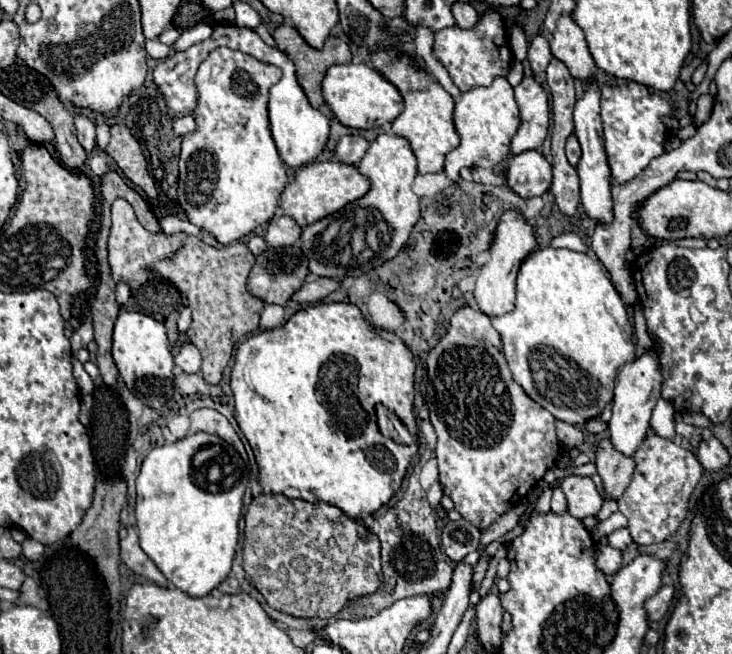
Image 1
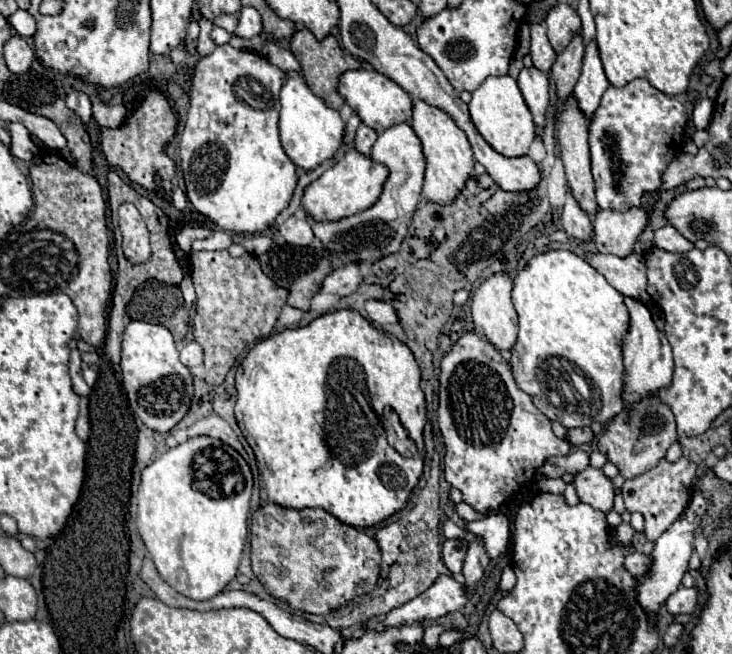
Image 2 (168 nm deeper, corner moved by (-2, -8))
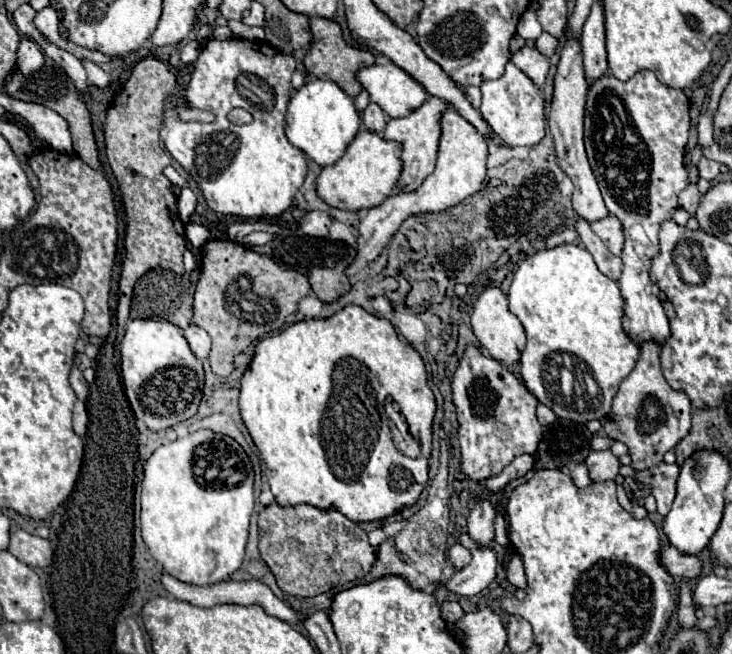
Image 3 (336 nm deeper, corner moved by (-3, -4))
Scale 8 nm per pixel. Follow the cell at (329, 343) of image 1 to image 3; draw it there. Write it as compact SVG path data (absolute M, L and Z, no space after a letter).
M349 304L345 306L343 310L335 312L333 316L329 318L319 318L319 320L301 320L301 322L295 322L293 326L289 326L285 332L281 334L273 334L269 338L263 338L257 346L255 346L255 356L251 360L251 366L247 368L247 372L243 374L243 380L241 380L241 398L239 398L239 408L241 408L241 418L261 454L261 458L265 460L267 468L271 470L271 476L269 476L269 486L271 486L271 492L275 494L277 502L281 506L297 506L297 504L311 504L315 508L321 508L321 510L337 510L341 514L345 514L349 520L353 522L369 522L369 520L383 520L395 512L399 512L401 508L405 506L413 506L429 476L429 466L427 466L427 456L419 456L419 458L407 458L405 454L401 454L393 440L389 438L389 428L381 428L381 416L377 412L377 408L373 406L373 388L376 392L376 398L378 403L383 403L387 396L392 397L399 406L401 406L401 412L405 414L405 420L407 424L425 424L425 434L431 434L431 424L433 424L433 416L435 416L435 396L427 384L427 372L425 372L425 364L423 364L423 358L419 356L419 352L403 342L393 324L385 318L379 318L379 316L373 316L369 314L367 310L363 310L361 306L355 306L355 304Z

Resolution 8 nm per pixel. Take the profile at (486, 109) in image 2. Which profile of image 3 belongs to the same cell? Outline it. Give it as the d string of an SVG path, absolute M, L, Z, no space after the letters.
M507 62L505 74L493 82L483 82L481 92L481 116L507 146L535 146L541 142L545 136L545 98L523 70L513 62Z

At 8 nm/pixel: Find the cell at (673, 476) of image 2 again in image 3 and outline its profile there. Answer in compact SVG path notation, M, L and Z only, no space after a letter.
M657 464L649 470L639 472L639 476L635 478L637 482L643 484L651 484L653 490L651 494L657 500L657 512L661 516L667 516L667 512L671 510L671 502L675 498L675 486L677 486L677 476L679 476L679 466L677 464Z

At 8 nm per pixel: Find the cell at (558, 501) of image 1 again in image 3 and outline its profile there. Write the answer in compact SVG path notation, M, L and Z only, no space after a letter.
M577 464L577 466L575 466L575 470L571 472L571 478L573 478L575 486L579 486L579 488L585 488L585 486L589 486L589 484L591 484L591 476L589 476L589 472L587 472L587 466L585 466L585 464Z

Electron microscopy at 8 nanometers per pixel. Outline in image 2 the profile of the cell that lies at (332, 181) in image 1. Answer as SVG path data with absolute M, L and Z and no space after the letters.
M348 148L346 156L342 156L318 180L308 184L308 188L302 194L302 210L316 222L334 222L358 214L370 208L380 198L386 178L388 178L386 166L372 162L368 156L362 156L354 148Z

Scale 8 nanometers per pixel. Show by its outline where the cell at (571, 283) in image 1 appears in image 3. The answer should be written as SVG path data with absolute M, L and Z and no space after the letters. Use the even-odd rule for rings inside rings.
M563 244L525 258L507 300L527 334L521 376L529 392L559 418L585 424L607 416L617 386L639 358L639 344L623 330L623 296L617 282L599 272L585 248ZM563 370L571 374L571 384L561 384Z

